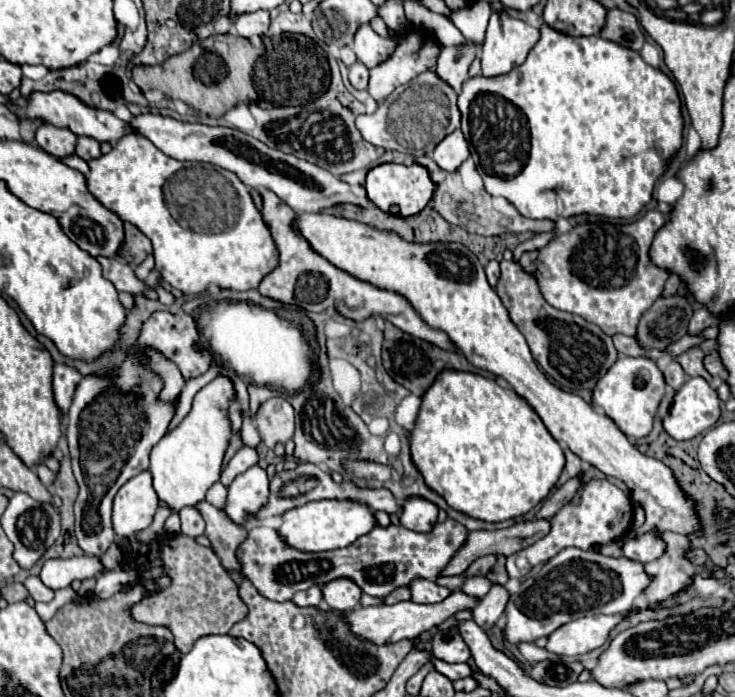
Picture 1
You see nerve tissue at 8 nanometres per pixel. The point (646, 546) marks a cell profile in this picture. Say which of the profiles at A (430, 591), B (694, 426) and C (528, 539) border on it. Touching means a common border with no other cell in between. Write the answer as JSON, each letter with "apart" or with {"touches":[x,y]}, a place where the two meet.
{"A":"apart","B":"apart","C":"apart"}

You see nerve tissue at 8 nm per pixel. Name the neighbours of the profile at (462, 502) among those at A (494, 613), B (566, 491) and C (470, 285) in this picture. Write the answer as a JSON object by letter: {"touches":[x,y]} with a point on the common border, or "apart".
{"A":"apart","B":{"touches":[546,497]},"C":{"touches":[534,412]}}

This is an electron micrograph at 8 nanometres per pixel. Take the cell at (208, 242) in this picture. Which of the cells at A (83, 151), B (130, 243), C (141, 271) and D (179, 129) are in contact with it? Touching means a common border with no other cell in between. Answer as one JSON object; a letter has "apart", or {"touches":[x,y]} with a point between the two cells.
{"A":{"touches":[95,158]},"B":{"touches":[141,232]},"C":{"touches":[154,261]},"D":{"touches":[191,161]}}

